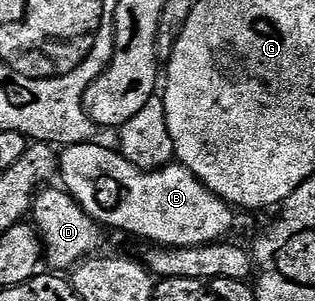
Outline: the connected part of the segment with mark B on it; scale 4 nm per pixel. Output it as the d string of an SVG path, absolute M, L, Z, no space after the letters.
M90 141L88 143L74 143L65 145L59 151L59 171L58 176L59 179L62 178L61 185L63 189L74 198L75 201L81 206L82 209L85 210L88 215L93 217L93 219L102 226L108 225L112 228L116 228L118 230L124 230L134 236L140 236L142 238L146 238L150 240L149 243L161 246L161 247L171 247L171 248L191 248L192 245L202 245L202 244L211 244L217 243L220 239L223 239L232 228L234 224L234 215L235 211L222 199L218 196L212 194L211 191L208 191L205 186L193 174L191 174L188 169L176 162L172 162L166 165L163 168L157 169L142 169L137 167L134 163L128 162L126 158L124 158L121 154L121 151L117 149L112 149L102 146L98 144L99 142Z

